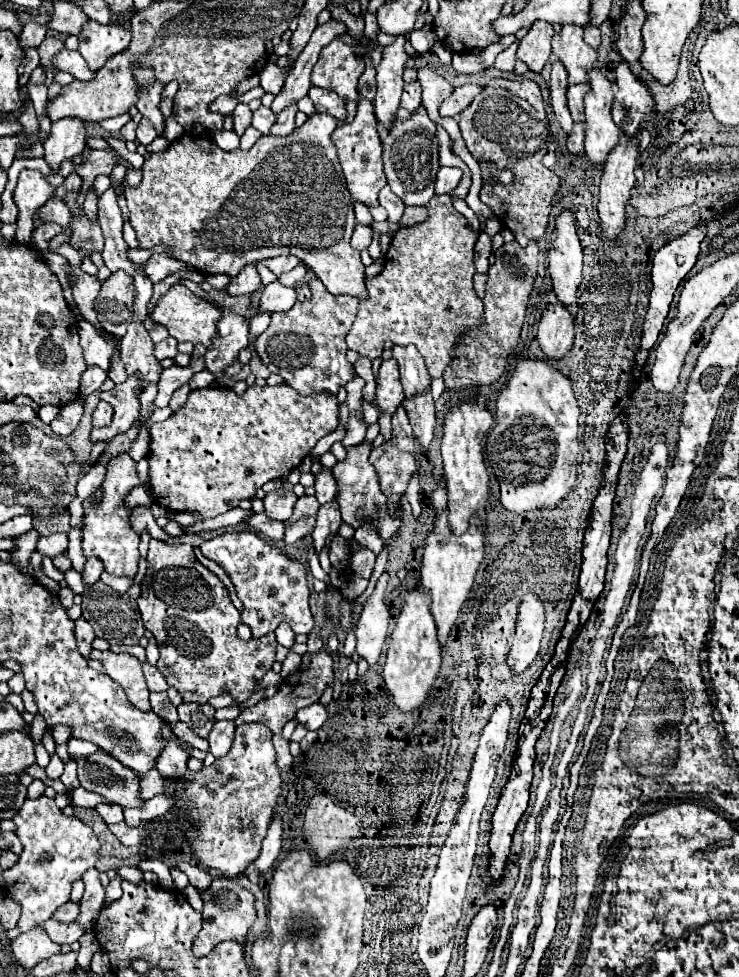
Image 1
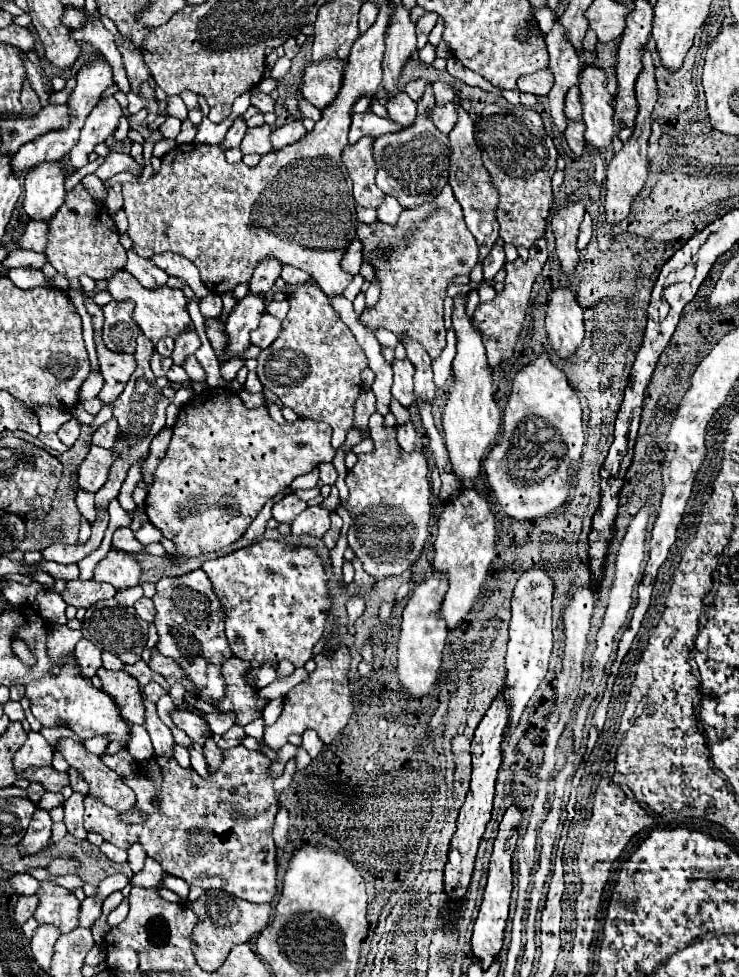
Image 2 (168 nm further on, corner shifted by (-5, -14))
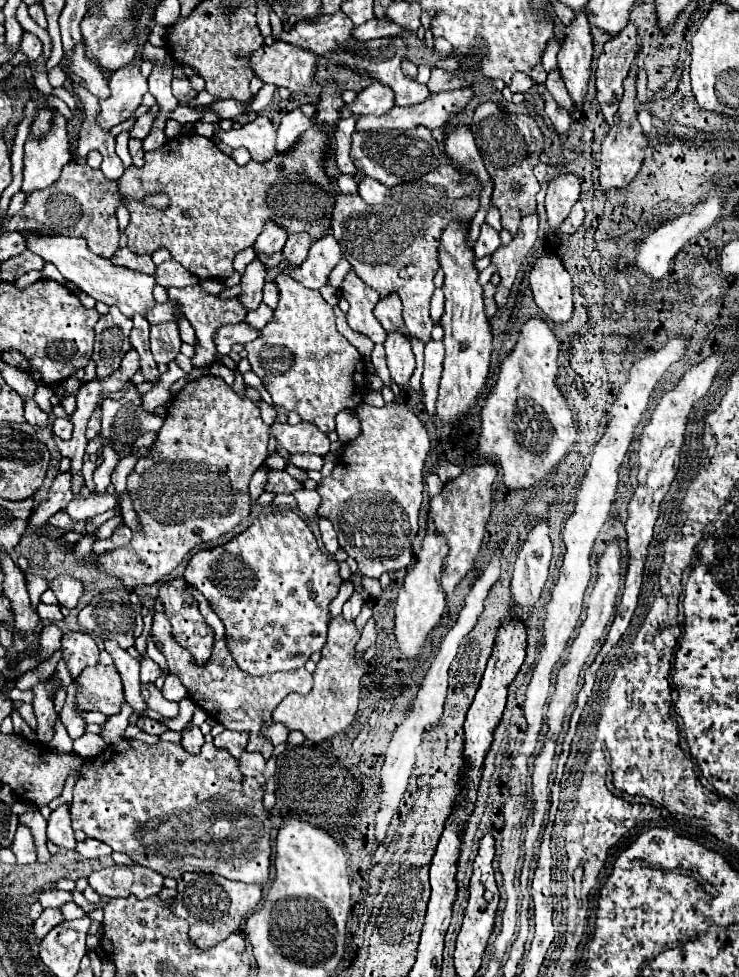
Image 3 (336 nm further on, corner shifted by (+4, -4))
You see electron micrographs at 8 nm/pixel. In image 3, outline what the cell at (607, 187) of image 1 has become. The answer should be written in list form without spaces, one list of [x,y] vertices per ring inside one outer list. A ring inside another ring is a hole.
[[[638,66],[630,70],[630,76],[624,80],[624,96],[620,100],[620,108],[616,112],[616,124],[610,126],[608,136],[602,142],[602,158],[600,158],[600,186],[604,190],[610,188],[626,188],[630,180],[638,174],[644,162],[644,150],[648,148],[648,140],[642,132],[640,122],[636,120],[636,72]]]

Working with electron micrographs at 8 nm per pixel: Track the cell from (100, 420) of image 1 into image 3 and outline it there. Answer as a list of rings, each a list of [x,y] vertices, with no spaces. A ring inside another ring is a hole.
[[[96,408],[96,410],[94,410],[94,414],[92,414],[92,418],[88,420],[86,438],[88,438],[88,440],[92,440],[92,438],[96,438],[98,434],[100,434],[100,408]]]

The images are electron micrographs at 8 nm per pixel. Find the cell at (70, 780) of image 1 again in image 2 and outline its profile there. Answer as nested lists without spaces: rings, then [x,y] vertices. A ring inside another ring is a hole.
[[[73,792],[73,796],[63,802],[63,806],[65,806],[65,824],[67,824],[67,830],[69,830],[73,836],[81,838],[81,840],[87,838],[87,830],[83,828],[83,810],[85,810],[83,800],[85,800],[83,794]]]

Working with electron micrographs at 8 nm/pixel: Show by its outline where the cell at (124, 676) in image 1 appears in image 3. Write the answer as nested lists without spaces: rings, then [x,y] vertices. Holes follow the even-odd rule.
[[[94,664],[76,678],[76,706],[82,712],[102,712],[114,716],[124,702],[122,680],[116,666]]]

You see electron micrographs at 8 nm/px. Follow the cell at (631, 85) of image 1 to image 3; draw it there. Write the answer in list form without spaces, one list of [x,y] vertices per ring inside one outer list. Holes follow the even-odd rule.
[[[628,24],[620,32],[620,36],[604,44],[604,50],[598,58],[598,66],[596,66],[598,102],[604,120],[608,124],[612,124],[614,114],[618,110],[618,102],[622,98],[622,82],[632,68],[636,52],[638,52],[636,28],[634,24]]]

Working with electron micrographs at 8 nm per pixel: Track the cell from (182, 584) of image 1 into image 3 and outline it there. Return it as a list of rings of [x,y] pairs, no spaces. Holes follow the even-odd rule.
[[[176,578],[162,586],[158,594],[166,606],[166,616],[172,622],[174,640],[186,648],[198,664],[204,664],[212,652],[214,634],[212,628],[204,622],[196,600],[184,588],[186,580]]]

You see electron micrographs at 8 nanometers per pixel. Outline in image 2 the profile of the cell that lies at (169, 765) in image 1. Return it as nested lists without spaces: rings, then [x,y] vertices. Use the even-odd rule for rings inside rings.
[[[145,700],[145,708],[147,708],[147,712],[145,712],[145,728],[147,728],[149,736],[151,736],[155,754],[157,756],[169,756],[169,758],[173,758],[173,746],[175,746],[175,742],[173,742],[171,730],[159,720],[153,702]]]

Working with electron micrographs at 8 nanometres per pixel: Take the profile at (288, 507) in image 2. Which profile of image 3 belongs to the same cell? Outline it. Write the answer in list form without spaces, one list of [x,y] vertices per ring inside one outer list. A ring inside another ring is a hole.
[[[268,470],[268,480],[266,480],[266,490],[274,494],[292,494],[294,490],[300,490],[302,484],[294,480],[288,472],[282,470]]]

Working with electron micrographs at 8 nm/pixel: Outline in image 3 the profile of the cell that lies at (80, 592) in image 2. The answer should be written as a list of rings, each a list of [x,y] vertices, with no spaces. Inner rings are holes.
[[[58,576],[52,582],[52,592],[56,594],[60,608],[72,610],[78,604],[78,598],[82,594],[82,582],[76,578],[70,578],[70,576]]]

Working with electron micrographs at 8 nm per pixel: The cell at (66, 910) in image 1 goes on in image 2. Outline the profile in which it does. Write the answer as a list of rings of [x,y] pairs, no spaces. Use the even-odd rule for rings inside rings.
[[[93,896],[93,898],[85,898],[83,902],[81,902],[81,920],[79,920],[79,926],[83,926],[83,928],[91,928],[97,920],[99,920],[99,916],[101,916],[101,898],[97,898],[97,896]]]

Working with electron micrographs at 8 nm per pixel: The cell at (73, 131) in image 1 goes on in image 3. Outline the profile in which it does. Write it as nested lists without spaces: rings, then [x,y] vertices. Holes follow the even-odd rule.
[[[130,64],[130,66],[120,68],[118,72],[114,72],[112,78],[110,78],[110,98],[100,100],[100,106],[102,106],[100,116],[98,116],[100,126],[102,126],[104,130],[108,130],[108,128],[120,124],[120,122],[128,120],[128,118],[132,116],[132,112],[140,106],[142,96],[144,96],[146,92],[148,92],[148,78],[142,76],[138,64]]]

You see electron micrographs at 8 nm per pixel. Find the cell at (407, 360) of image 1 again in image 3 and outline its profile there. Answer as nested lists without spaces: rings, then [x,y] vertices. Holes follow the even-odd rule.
[[[350,270],[340,286],[342,296],[350,302],[350,312],[348,312],[348,326],[354,332],[366,334],[374,344],[382,344],[386,340],[386,332],[380,326],[380,322],[376,322],[372,310],[380,300],[380,294],[376,294],[376,290],[372,290],[370,286],[366,286],[354,270]]]

